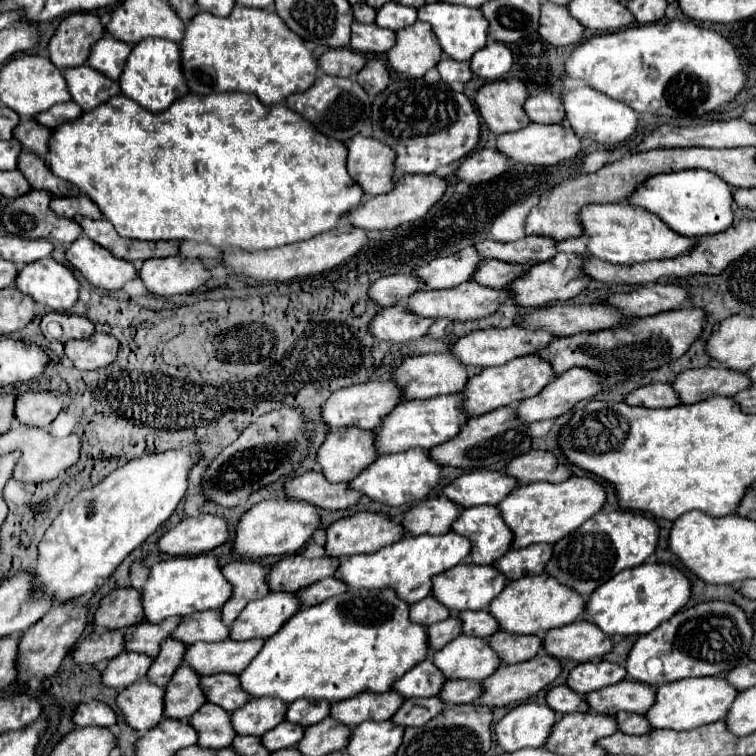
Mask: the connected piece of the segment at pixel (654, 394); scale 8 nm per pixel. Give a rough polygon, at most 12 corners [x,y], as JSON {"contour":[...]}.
{"contour":[[667,383],[645,385],[627,397],[635,407],[681,405]]}

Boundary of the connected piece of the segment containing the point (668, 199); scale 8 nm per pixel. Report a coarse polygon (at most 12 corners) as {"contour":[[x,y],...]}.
{"contour":[[703,169],[659,173],[627,199],[683,237],[733,225],[733,189]]}

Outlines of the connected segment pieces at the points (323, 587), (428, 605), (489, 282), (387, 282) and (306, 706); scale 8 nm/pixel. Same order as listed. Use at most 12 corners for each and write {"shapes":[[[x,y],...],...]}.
{"shapes":[[[327,577],[297,591],[303,607],[313,607],[347,591],[343,581]],[[433,595],[411,605],[411,619],[425,627],[451,615]],[[481,261],[471,281],[501,289],[517,279],[521,265]],[[389,275],[371,283],[369,299],[391,307],[419,289],[415,275]],[[293,701],[285,719],[309,727],[329,717],[329,701]]]}

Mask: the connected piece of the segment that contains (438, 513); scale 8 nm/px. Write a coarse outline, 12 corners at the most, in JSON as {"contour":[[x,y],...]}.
{"contour":[[425,499],[405,513],[409,535],[445,535],[461,507]]}

